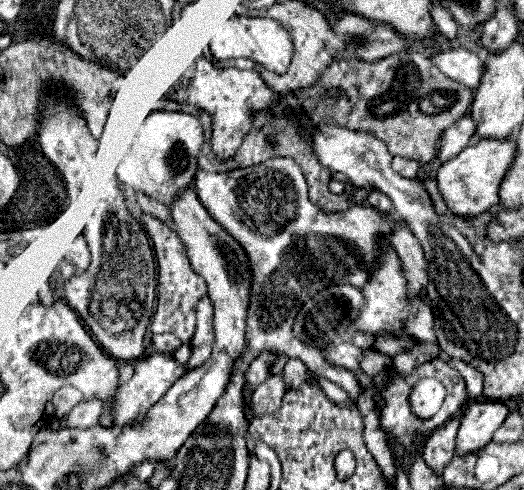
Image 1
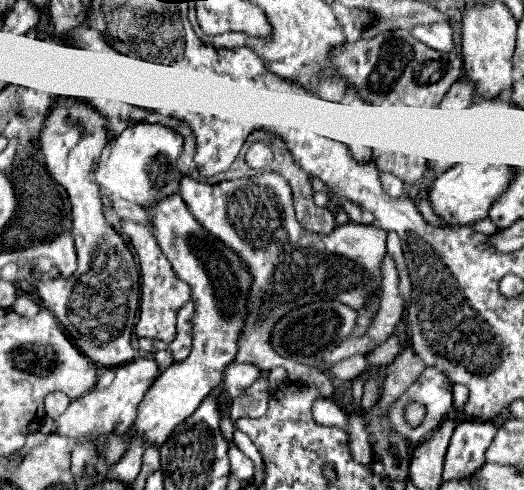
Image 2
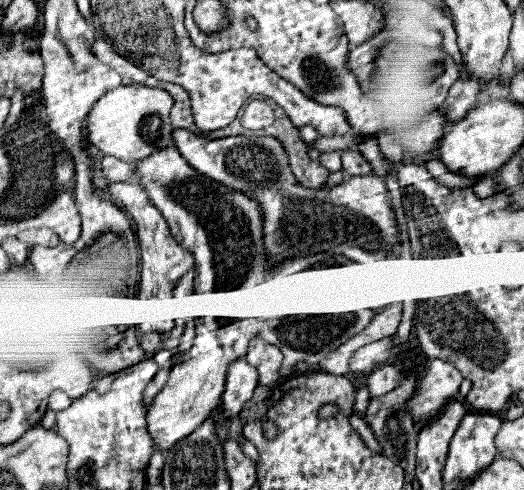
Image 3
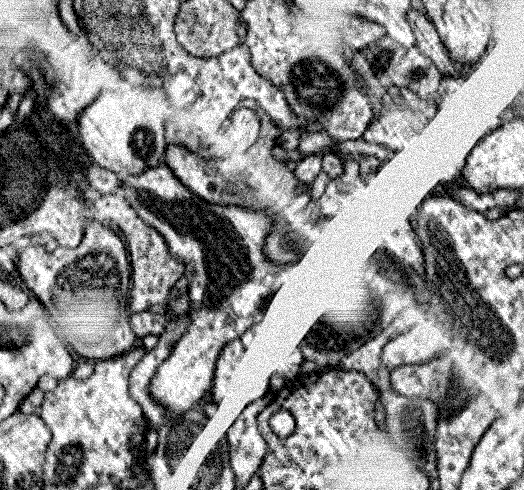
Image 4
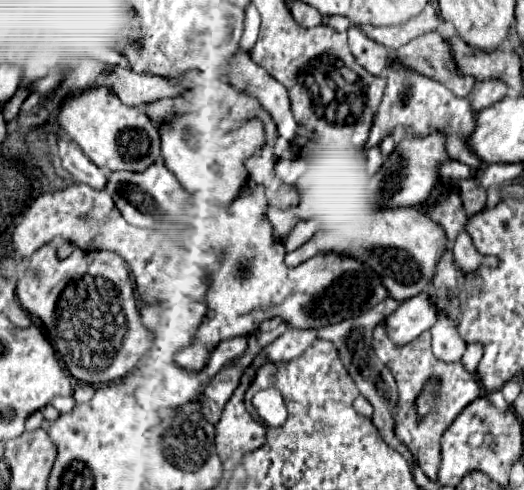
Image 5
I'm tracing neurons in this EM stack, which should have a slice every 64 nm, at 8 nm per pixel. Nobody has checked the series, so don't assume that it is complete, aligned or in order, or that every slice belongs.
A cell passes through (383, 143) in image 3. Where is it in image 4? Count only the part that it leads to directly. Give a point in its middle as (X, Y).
(370, 165)

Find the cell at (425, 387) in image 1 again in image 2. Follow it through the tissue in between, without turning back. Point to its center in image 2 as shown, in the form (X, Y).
(416, 412)

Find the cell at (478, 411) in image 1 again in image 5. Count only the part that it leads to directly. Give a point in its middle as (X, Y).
(503, 436)

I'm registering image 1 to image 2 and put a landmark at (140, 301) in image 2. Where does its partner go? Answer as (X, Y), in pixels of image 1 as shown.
(156, 295)

